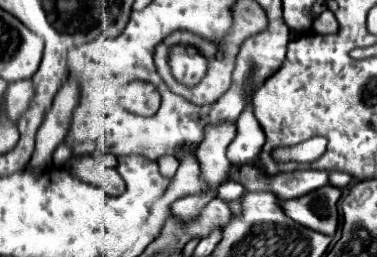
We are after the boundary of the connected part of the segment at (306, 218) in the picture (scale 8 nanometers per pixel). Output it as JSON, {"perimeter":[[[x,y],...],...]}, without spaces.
{"perimeter":[[[326,184],[302,198],[280,200],[280,206],[298,224],[334,236],[338,226],[338,210],[336,210],[338,198],[340,198],[340,190]]]}

